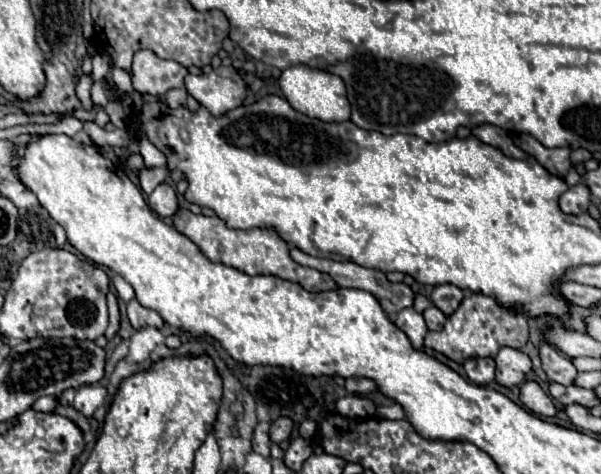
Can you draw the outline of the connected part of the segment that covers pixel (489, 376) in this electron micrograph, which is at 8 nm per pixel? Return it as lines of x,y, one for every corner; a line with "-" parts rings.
468,358
464,362
466,376
476,384
488,384
494,380
494,360
492,358

